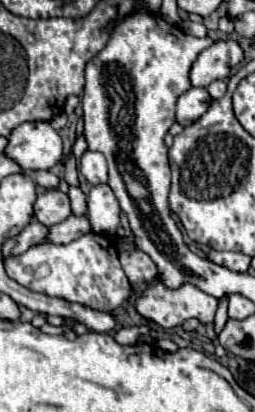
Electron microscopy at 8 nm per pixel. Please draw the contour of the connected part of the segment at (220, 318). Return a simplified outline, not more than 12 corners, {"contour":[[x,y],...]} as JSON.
{"contour":[[219,300],[215,314],[215,334],[227,324],[227,300]]}

